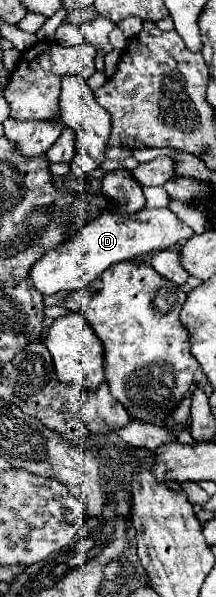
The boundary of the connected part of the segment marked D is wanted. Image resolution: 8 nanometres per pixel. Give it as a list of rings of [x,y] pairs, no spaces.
[[[143,208],[135,214],[101,214],[101,218],[97,218],[97,222],[89,222],[89,226],[85,226],[81,234],[77,234],[77,238],[69,242],[69,246],[47,250],[31,266],[29,278],[43,296],[67,290],[83,290],[109,266],[123,260],[145,260],[149,252],[173,248],[175,244],[191,236],[193,230],[183,224],[169,208]]]

